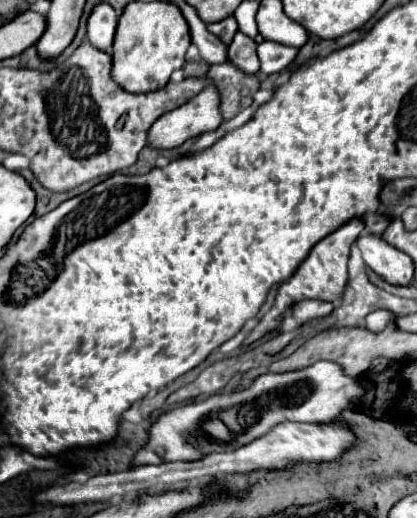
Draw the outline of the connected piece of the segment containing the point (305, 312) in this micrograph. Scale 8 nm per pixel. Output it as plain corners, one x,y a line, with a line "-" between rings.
304,300
292,306
292,316
298,320
298,324
304,324
312,318
328,316
334,310
332,302
320,302
320,300

